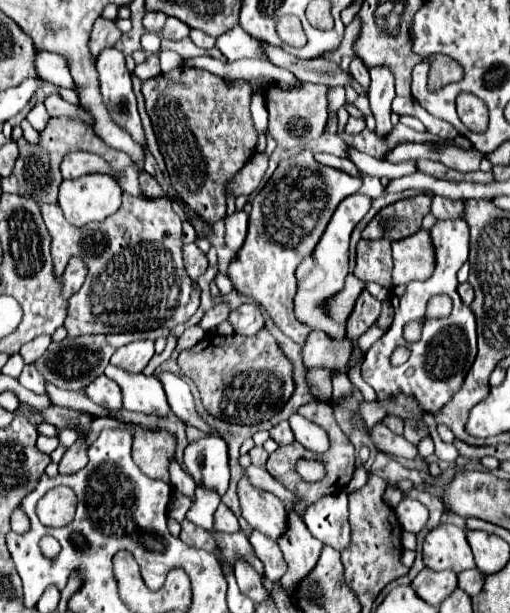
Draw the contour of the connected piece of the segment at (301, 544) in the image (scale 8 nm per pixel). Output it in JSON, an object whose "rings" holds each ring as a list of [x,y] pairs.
{"rings":[[[288,507],[288,529],[284,529],[284,537],[280,537],[278,545],[288,565],[288,571],[284,573],[280,583],[284,591],[292,595],[296,585],[314,569],[320,557],[322,543],[312,537],[312,533],[308,533],[302,517],[292,507]]]}

